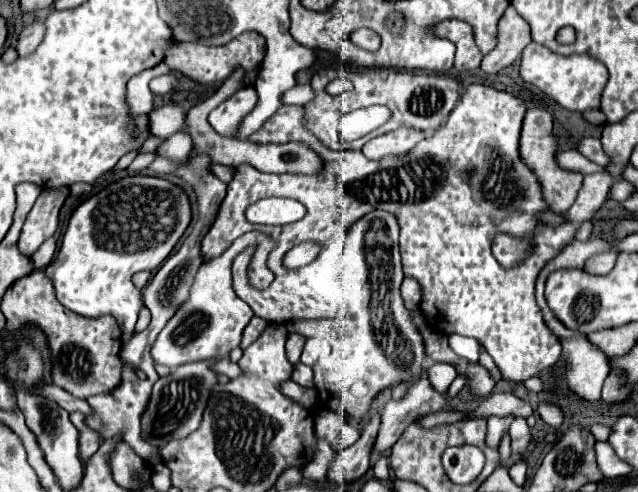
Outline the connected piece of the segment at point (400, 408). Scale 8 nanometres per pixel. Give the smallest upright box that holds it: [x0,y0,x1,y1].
[374,372,446,452]

